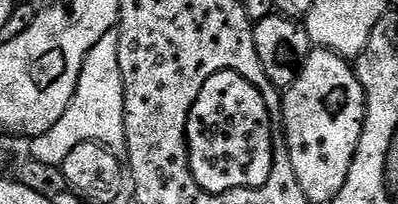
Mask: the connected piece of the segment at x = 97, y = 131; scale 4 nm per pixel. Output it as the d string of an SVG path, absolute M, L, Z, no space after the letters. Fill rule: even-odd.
M111 30L87 53L87 61L83 61L83 69L79 73L79 81L75 93L71 97L71 105L67 105L67 113L47 129L47 133L32 136L29 147L31 159L35 162L43 162L46 165L60 167L63 161L67 161L67 153L75 149L75 145L84 143L101 143L115 158L122 161L128 160L127 133L125 132L125 98L123 97L123 73L119 73L119 37L116 30Z

